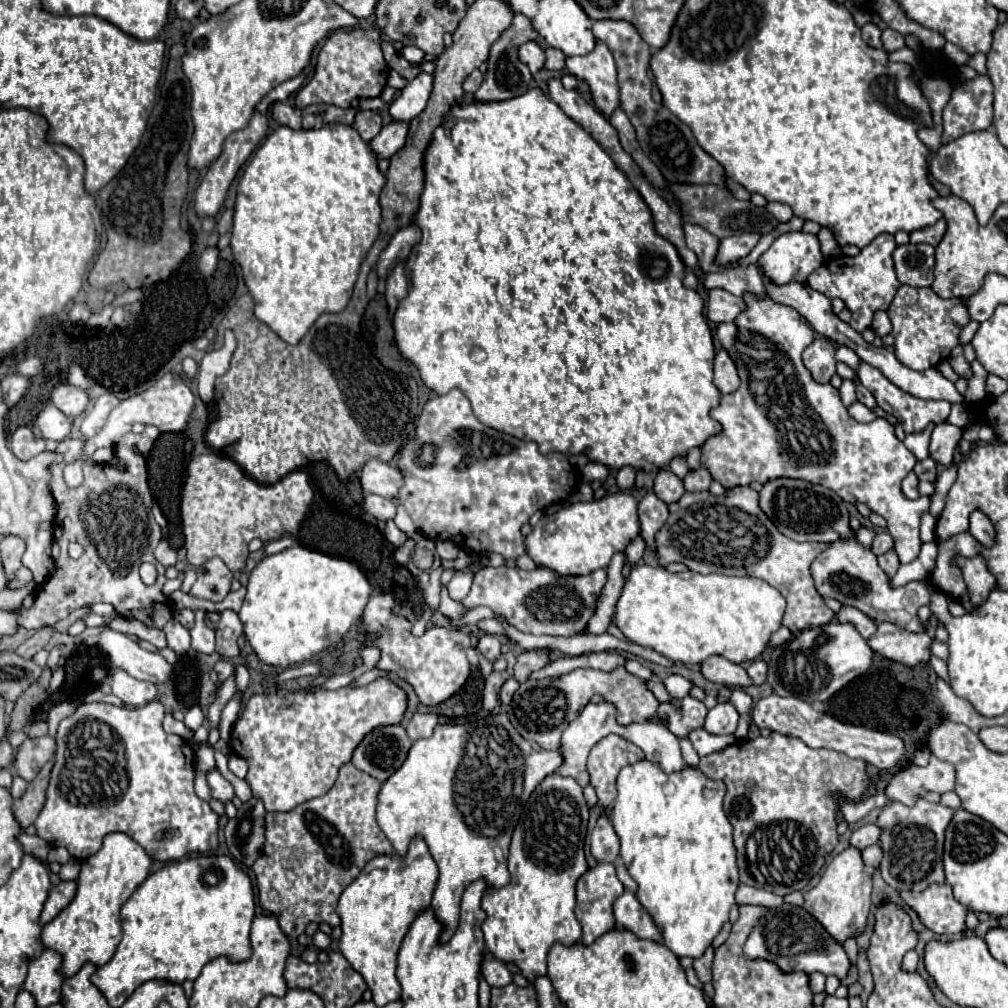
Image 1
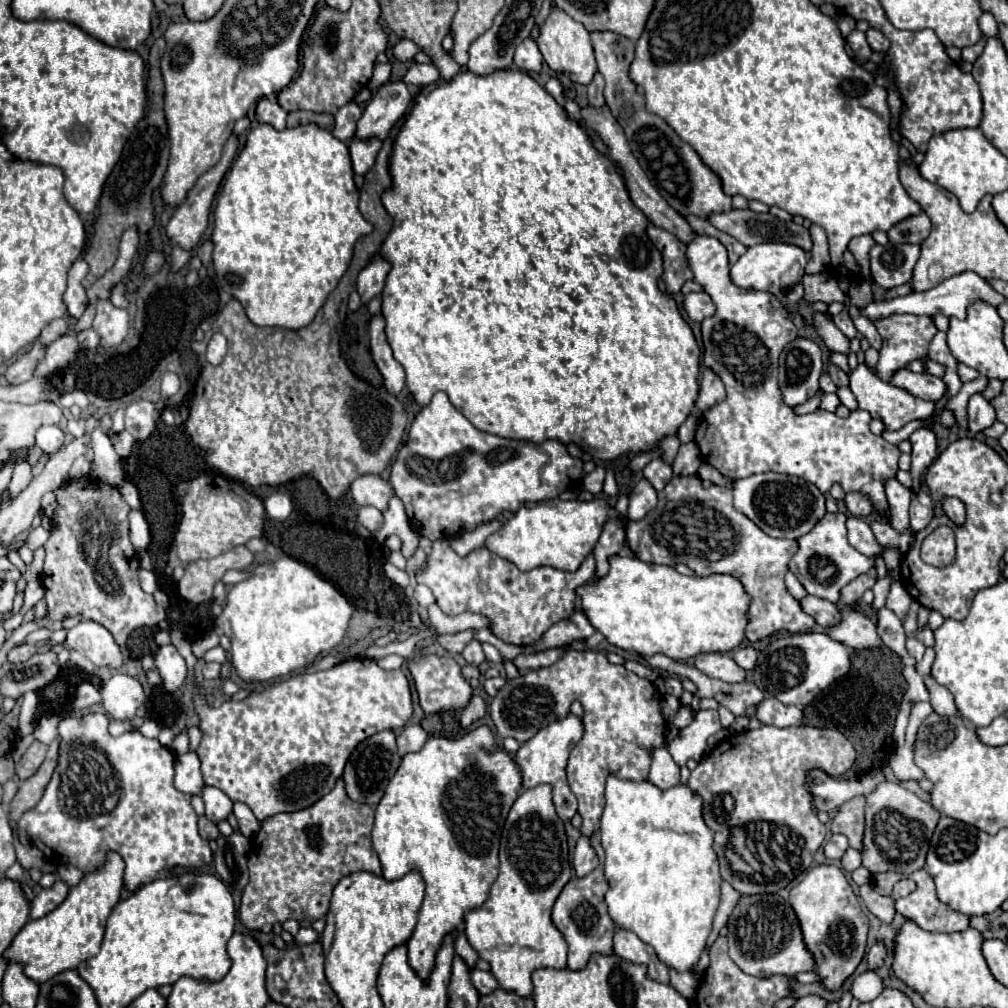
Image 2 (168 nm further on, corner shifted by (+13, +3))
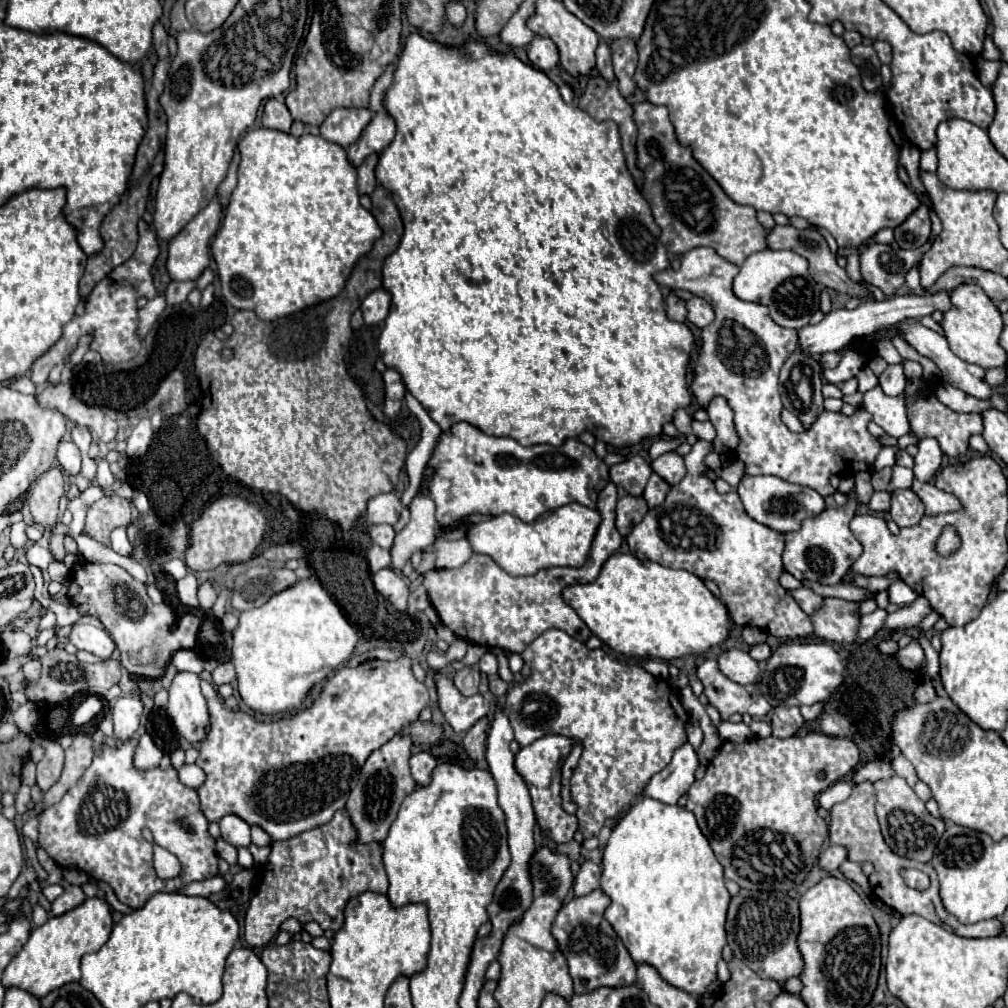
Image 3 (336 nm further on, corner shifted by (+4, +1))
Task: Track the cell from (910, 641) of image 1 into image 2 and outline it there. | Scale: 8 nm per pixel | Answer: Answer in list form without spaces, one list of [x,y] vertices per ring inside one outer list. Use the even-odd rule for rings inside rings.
[[[875,569],[869,573],[857,577],[849,585],[841,589],[841,597],[835,603],[835,607],[841,613],[841,621],[833,627],[827,627],[827,635],[833,641],[839,641],[843,645],[849,645],[851,649],[867,649],[867,647],[877,647],[881,645],[881,639],[877,637],[877,627],[871,619],[867,619],[863,613],[855,611],[855,601],[867,591],[869,587],[875,585]]]

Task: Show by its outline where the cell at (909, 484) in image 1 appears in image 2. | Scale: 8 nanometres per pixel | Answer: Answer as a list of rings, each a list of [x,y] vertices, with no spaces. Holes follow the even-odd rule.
[[[895,477],[885,483],[887,503],[889,503],[889,523],[897,533],[909,529],[909,503],[911,503],[911,489],[903,487]]]

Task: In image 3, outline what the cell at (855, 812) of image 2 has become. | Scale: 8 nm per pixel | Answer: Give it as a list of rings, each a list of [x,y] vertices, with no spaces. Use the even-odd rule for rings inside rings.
[[[858,783],[854,785],[854,791],[852,795],[842,801],[842,803],[836,803],[832,807],[832,821],[830,821],[830,843],[834,845],[844,845],[848,849],[848,857],[852,861],[858,861],[858,863],[866,863],[866,861],[872,861],[874,863],[874,873],[870,875],[870,885],[872,885],[872,891],[874,895],[884,901],[886,905],[890,905],[894,911],[898,911],[900,915],[920,915],[940,927],[944,927],[946,931],[950,933],[956,933],[960,937],[994,937],[994,935],[1000,935],[1000,921],[998,919],[986,919],[986,921],[978,921],[974,925],[964,925],[960,923],[952,913],[948,913],[942,905],[942,899],[940,899],[940,885],[938,885],[938,877],[936,877],[936,871],[932,867],[932,863],[918,863],[918,861],[910,861],[910,859],[904,859],[904,857],[898,857],[890,851],[890,847],[884,843],[884,837],[880,833],[880,827],[878,827],[878,819],[876,819],[876,813],[874,813],[874,805],[876,805],[876,791],[874,791],[874,785],[872,783]],[[902,869],[922,869],[928,877],[930,877],[930,887],[926,891],[914,891],[910,887],[906,887],[900,871]]]

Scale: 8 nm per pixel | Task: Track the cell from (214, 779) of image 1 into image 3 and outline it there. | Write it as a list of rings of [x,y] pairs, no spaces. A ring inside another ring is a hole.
[[[224,815],[220,819],[222,837],[232,843],[234,847],[248,847],[250,845],[250,825],[238,815]]]

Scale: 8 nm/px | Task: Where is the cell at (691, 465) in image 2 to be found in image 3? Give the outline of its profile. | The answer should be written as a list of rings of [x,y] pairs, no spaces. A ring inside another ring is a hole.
[[[678,409],[676,413],[674,413],[674,421],[672,421],[674,425],[676,425],[676,429],[686,437],[686,441],[690,443],[690,445],[694,445],[696,441],[698,441],[698,437],[692,433],[692,417],[684,411],[684,409]]]

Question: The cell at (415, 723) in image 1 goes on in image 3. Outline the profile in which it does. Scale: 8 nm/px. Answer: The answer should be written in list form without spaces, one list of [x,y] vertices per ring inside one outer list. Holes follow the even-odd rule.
[[[418,751],[410,757],[410,769],[412,777],[418,785],[426,785],[430,781],[430,773],[436,767],[438,759],[430,751]]]

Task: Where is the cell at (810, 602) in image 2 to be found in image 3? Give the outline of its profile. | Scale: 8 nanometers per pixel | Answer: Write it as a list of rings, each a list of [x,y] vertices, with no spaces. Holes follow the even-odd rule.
[[[800,587],[790,591],[790,595],[796,599],[796,603],[802,607],[802,611],[806,611],[806,615],[814,615],[814,611],[822,609],[824,597],[820,597],[818,593],[814,593],[810,587]]]

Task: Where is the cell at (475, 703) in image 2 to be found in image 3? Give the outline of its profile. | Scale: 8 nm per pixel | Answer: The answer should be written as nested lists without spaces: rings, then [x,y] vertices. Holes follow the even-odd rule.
[[[482,717],[478,723],[474,723],[474,727],[470,727],[466,731],[464,737],[464,747],[468,751],[468,755],[476,761],[478,767],[488,767],[486,759],[484,759],[484,747],[486,747],[486,735],[488,735],[488,727],[490,727],[490,719]]]

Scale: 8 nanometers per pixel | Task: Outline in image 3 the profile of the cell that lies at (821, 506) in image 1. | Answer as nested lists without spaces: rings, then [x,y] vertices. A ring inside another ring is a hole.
[[[744,475],[740,479],[736,491],[742,499],[746,513],[754,521],[758,521],[758,523],[762,523],[762,525],[766,525],[778,533],[798,531],[798,527],[802,527],[802,523],[806,519],[814,519],[814,515],[820,515],[826,509],[824,497],[818,495],[818,491],[814,491],[812,487],[786,483],[784,479],[778,479],[774,475],[758,475],[758,477]]]

